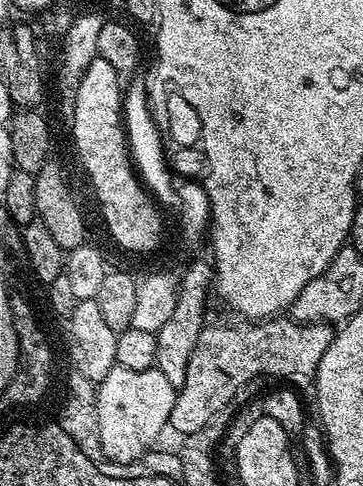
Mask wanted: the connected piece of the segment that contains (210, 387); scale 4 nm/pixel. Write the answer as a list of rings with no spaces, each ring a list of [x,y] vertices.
[[[286,315],[242,324],[246,325],[203,328],[196,351],[192,351],[192,359],[188,359],[188,375],[184,375],[184,383],[176,391],[170,412],[169,428],[175,429],[179,435],[200,431],[200,427],[204,427],[204,423],[211,421],[217,413],[231,408],[230,400],[241,394],[242,385],[248,383],[248,379],[313,378],[336,336],[329,324],[303,323]]]

